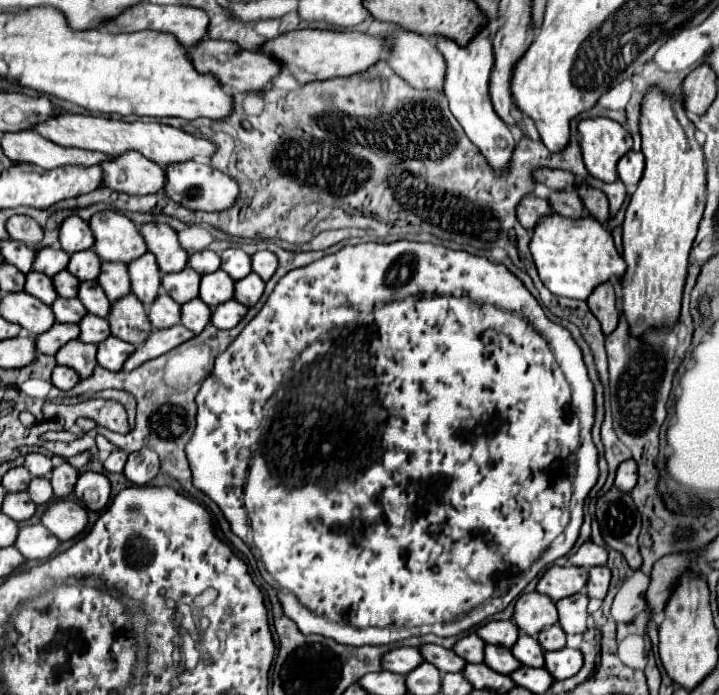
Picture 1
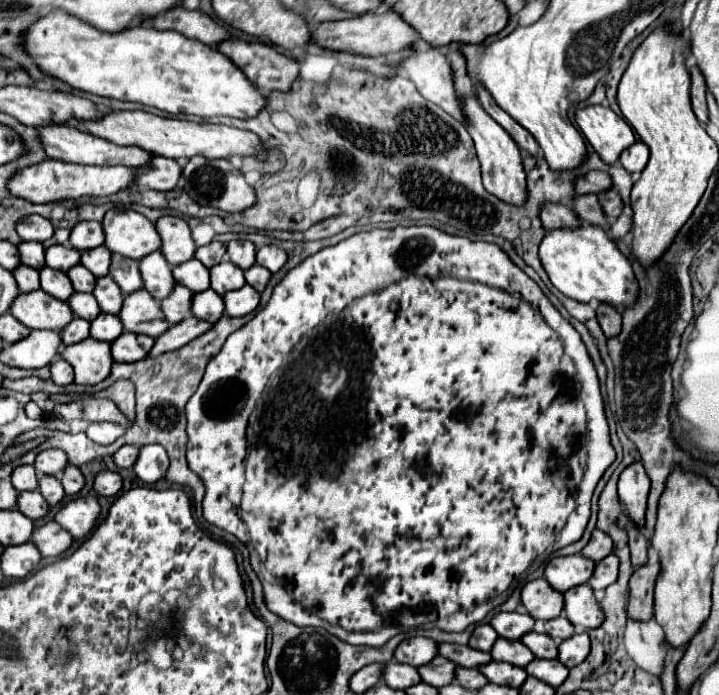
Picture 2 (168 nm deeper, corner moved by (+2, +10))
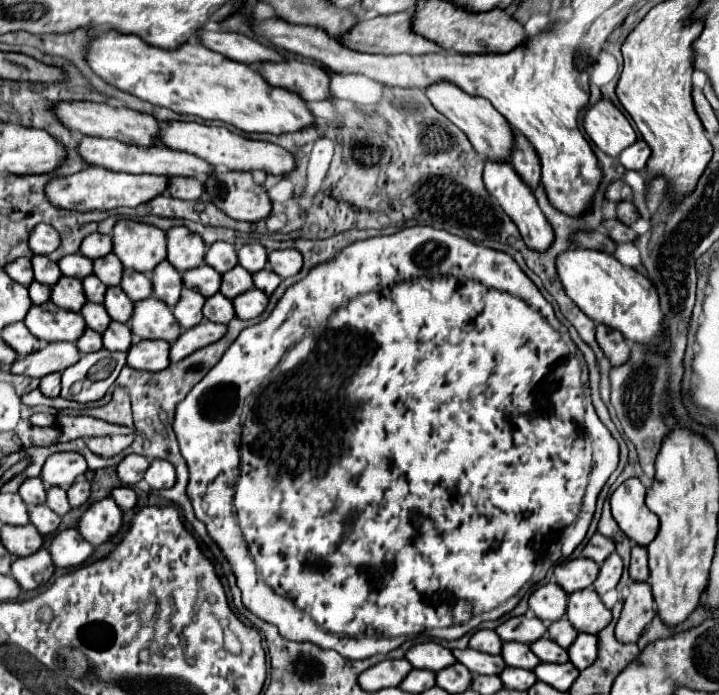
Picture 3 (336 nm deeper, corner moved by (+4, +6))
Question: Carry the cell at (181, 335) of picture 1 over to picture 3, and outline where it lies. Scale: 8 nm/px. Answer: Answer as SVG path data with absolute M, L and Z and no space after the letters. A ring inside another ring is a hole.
M199 323L187 331L181 333L181 337L171 345L171 363L177 363L185 359L187 355L195 353L197 349L203 349L215 341L219 341L227 333L227 325L217 323Z

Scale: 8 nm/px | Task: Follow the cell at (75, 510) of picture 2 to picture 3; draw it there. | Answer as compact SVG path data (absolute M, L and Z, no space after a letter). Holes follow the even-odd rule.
M107 497L103 501L93 503L85 515L79 521L79 533L89 541L91 545L99 547L107 541L111 541L123 525L123 511L113 501L113 497Z

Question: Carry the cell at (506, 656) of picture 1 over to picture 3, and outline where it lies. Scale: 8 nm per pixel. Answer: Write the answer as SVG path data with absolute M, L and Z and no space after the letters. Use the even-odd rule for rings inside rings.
M503 643L501 657L509 667L521 667L521 669L535 669L541 661L533 657L533 651L525 643Z

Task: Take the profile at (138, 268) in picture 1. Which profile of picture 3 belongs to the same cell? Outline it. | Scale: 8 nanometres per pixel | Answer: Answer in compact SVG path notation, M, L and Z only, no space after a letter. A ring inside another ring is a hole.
M169 261L159 263L157 269L153 271L153 293L157 295L157 299L165 301L173 309L181 297L181 289L183 289L181 273Z

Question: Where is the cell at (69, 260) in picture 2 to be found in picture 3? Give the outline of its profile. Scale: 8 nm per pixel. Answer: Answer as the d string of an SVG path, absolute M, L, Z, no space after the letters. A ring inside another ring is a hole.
M67 255L59 261L59 267L61 267L61 273L65 277L77 277L77 279L83 279L83 277L89 277L93 275L93 261L83 257L83 255Z

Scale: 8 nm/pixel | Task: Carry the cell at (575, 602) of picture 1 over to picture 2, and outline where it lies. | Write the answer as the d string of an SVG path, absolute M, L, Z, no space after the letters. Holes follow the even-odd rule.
M577 585L563 593L565 597L565 617L575 625L583 629L599 627L603 621L603 613L599 609L599 603L595 601L593 589L589 585Z

